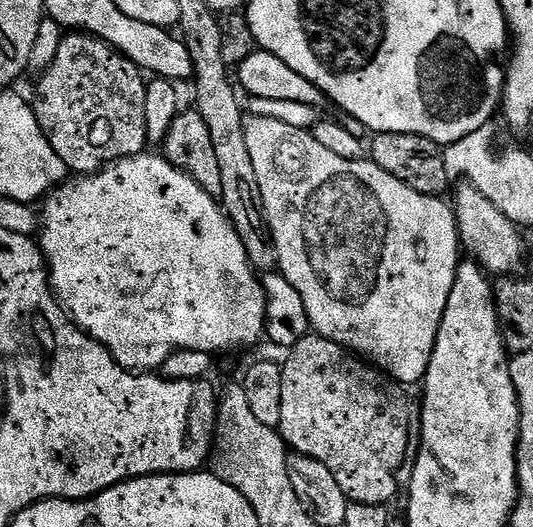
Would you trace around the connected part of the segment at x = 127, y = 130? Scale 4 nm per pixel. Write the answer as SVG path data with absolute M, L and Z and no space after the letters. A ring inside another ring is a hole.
M73 31L65 35L58 48L57 57L44 72L39 73L36 84L34 111L40 129L46 134L54 154L73 173L95 174L101 168L107 168L116 160L125 160L141 155L148 144L146 134L146 83L145 73L137 68L136 63L126 59L118 50L87 32Z

